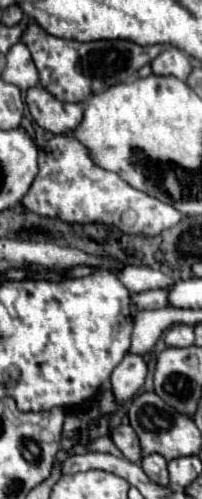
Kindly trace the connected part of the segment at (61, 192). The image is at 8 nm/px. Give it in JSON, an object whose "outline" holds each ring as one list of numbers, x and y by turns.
{"outline":[[55,135,47,147,39,151,39,173,25,193,23,205,37,215,59,217,67,223,111,223,123,233,143,235,159,235,183,219,171,205,133,189,117,173,97,167,75,137,61,135]]}

